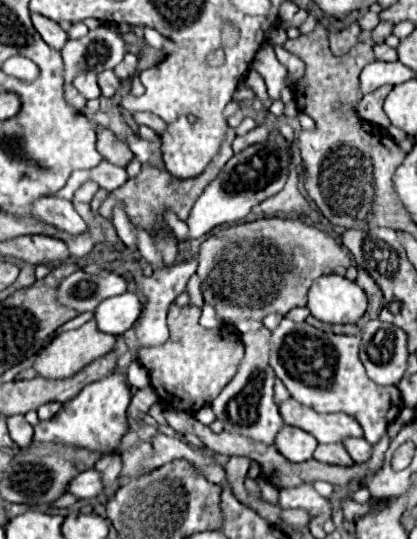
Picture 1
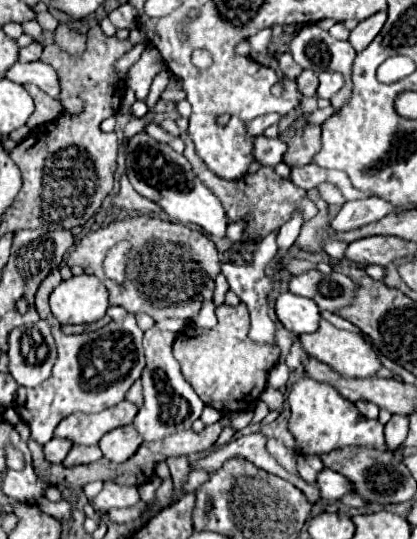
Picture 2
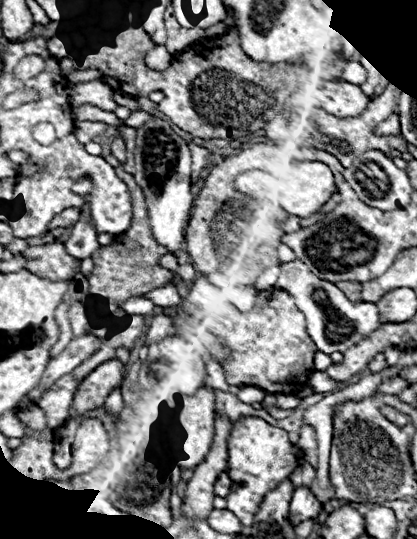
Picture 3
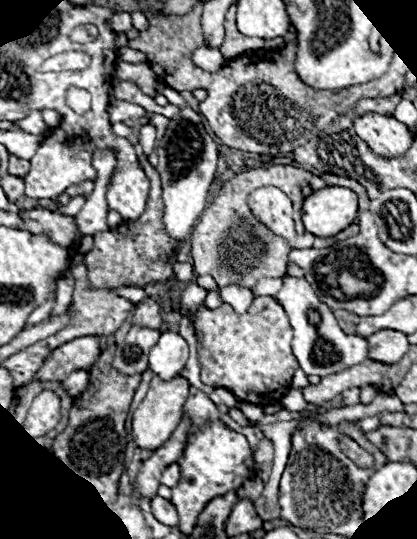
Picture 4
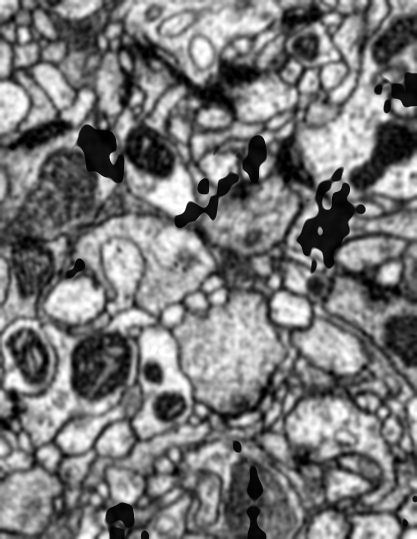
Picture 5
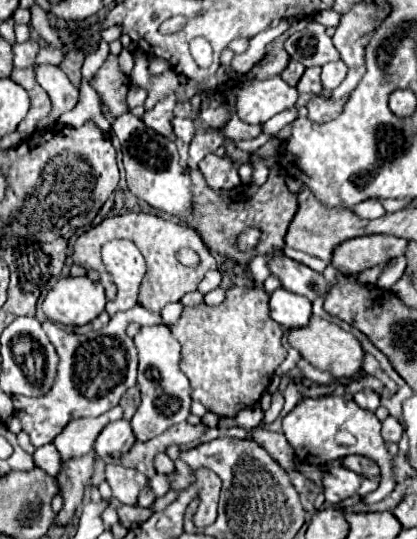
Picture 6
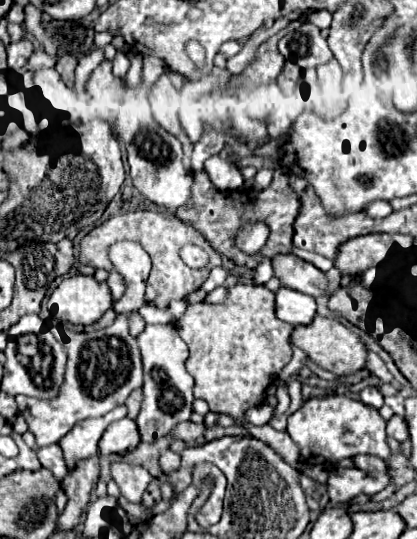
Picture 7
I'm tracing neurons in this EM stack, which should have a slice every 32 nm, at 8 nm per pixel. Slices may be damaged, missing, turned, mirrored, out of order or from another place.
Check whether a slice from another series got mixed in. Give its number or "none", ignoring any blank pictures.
none

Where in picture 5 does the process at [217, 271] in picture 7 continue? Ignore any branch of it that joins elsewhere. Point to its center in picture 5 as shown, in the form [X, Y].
[213, 283]

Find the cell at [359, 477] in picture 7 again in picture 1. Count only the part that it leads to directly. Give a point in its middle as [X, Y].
[87, 484]

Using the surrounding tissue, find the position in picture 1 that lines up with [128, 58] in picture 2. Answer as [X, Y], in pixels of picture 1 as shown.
[288, 58]

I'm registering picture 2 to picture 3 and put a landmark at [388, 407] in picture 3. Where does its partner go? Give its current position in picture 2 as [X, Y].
[206, 495]

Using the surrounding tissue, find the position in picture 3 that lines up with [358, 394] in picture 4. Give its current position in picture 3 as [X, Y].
[381, 358]

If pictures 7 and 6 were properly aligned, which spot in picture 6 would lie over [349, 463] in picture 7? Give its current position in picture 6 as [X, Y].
[343, 464]

